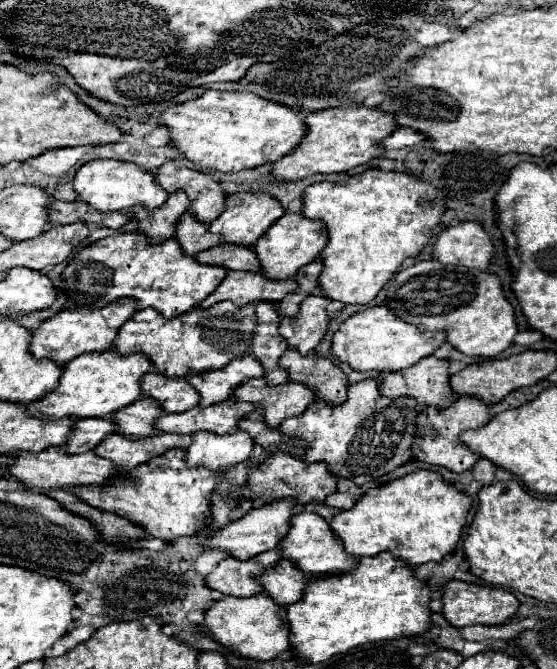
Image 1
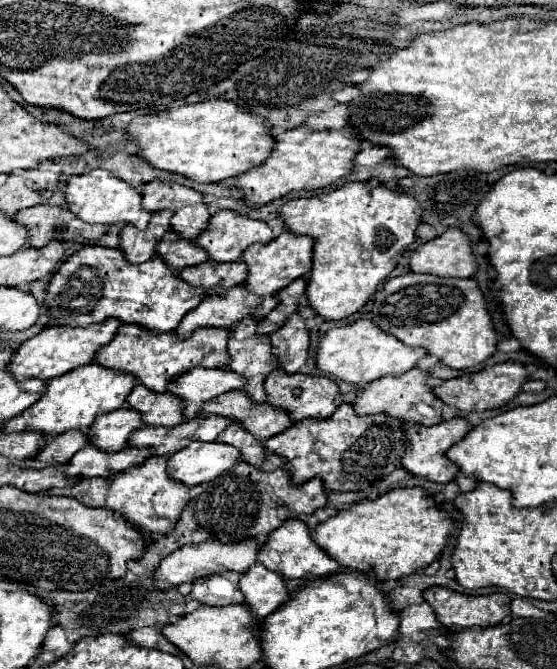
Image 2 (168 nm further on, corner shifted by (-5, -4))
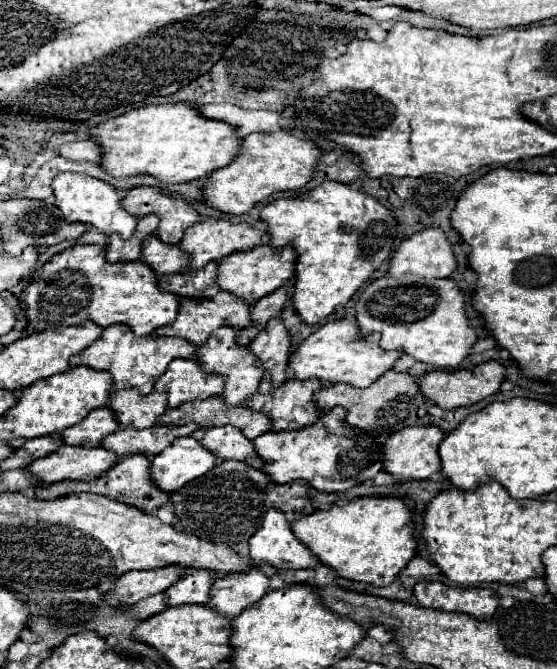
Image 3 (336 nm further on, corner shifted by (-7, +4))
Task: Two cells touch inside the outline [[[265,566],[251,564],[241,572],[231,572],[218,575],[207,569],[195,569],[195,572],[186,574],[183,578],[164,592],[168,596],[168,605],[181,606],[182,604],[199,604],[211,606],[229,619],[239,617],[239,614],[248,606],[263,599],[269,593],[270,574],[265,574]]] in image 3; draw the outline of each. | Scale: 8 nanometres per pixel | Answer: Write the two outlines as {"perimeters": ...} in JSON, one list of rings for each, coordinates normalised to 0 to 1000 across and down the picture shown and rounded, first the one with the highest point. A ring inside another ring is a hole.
{"perimeters":[[[[451,843],[433,855],[399,859],[379,877],[379,894],[370,904],[411,925],[429,922],[440,909],[483,886],[485,858],[476,858],[476,852],[476,846]]],[[[350,851],[350,855],[334,858],[294,885],[302,891],[302,904],[370,904],[379,894],[379,877],[384,877],[393,862],[397,861],[379,852]]]]}

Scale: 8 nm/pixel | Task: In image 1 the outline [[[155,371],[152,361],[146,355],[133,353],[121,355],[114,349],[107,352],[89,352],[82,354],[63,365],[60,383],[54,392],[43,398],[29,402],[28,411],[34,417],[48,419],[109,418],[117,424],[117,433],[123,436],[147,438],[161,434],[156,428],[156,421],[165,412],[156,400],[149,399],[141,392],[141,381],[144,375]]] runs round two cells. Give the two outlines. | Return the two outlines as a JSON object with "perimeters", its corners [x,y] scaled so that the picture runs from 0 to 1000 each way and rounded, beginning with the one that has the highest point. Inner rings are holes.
{"perimeters":[[[[197,522],[192,526],[147,529],[113,546],[108,572],[97,586],[88,586],[63,601],[52,601],[48,610],[61,623],[74,622],[95,628],[120,623],[196,625],[205,616],[244,601],[257,590],[255,565],[275,555],[278,547],[273,540],[253,528],[217,531]]],[[[253,590],[244,601],[215,610],[199,623],[210,634],[210,647],[250,656],[289,649],[287,641],[280,640],[280,629],[293,619],[296,616],[280,598],[268,596],[264,590]]]]}

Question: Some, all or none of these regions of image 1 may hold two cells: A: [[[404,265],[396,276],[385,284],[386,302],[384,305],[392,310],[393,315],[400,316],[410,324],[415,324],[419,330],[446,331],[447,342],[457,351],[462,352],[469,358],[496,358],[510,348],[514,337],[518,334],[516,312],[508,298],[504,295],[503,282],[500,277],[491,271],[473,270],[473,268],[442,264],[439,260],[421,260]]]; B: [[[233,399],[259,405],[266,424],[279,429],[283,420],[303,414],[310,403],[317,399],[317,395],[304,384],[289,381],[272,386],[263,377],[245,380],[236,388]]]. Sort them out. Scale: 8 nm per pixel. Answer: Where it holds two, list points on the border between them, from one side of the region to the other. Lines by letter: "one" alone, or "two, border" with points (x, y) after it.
A: one
B: one

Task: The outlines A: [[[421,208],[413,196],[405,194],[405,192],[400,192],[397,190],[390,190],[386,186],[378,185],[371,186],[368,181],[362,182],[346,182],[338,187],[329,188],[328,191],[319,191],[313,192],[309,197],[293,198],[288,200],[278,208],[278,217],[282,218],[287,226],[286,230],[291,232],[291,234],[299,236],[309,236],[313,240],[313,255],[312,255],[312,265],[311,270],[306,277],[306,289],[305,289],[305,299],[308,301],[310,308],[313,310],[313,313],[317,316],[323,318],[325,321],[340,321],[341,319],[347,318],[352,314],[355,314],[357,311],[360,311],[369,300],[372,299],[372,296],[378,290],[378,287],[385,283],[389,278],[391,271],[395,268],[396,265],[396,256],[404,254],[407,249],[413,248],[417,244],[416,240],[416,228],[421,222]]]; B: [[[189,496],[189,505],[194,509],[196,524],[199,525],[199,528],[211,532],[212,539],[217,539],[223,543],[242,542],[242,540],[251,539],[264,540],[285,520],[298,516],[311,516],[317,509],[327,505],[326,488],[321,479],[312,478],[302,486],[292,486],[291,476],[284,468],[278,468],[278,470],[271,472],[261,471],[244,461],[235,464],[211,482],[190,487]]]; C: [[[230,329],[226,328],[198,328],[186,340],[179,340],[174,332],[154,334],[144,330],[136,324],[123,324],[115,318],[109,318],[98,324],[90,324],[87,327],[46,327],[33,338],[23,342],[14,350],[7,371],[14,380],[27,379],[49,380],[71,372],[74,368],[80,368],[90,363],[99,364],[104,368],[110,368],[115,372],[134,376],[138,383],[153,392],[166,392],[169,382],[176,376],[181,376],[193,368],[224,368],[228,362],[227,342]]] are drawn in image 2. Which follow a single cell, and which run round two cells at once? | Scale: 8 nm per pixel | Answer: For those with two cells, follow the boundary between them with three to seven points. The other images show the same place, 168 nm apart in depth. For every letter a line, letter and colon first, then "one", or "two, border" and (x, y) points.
A: one
B: one
C: two, border (121, 322), (113, 337), (94, 354), (92, 357), (93, 362)

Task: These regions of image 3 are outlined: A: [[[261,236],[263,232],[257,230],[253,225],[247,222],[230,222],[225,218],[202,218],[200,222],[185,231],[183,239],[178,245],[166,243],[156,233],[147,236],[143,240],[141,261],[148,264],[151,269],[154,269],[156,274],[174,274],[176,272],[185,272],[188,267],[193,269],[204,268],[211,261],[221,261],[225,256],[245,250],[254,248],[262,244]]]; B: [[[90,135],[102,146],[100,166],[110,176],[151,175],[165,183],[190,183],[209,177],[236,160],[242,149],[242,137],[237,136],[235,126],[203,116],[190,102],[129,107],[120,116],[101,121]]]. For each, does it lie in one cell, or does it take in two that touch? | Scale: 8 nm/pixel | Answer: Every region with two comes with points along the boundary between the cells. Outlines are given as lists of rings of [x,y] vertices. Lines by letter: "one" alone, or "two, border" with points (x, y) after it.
A: two, border (178, 244), (191, 256), (188, 263), (189, 266)
B: one

